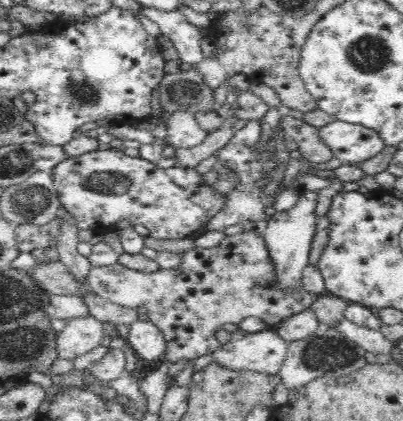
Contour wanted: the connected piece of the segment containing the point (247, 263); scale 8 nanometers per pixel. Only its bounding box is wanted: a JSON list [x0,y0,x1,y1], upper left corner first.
[87,232,319,364]

